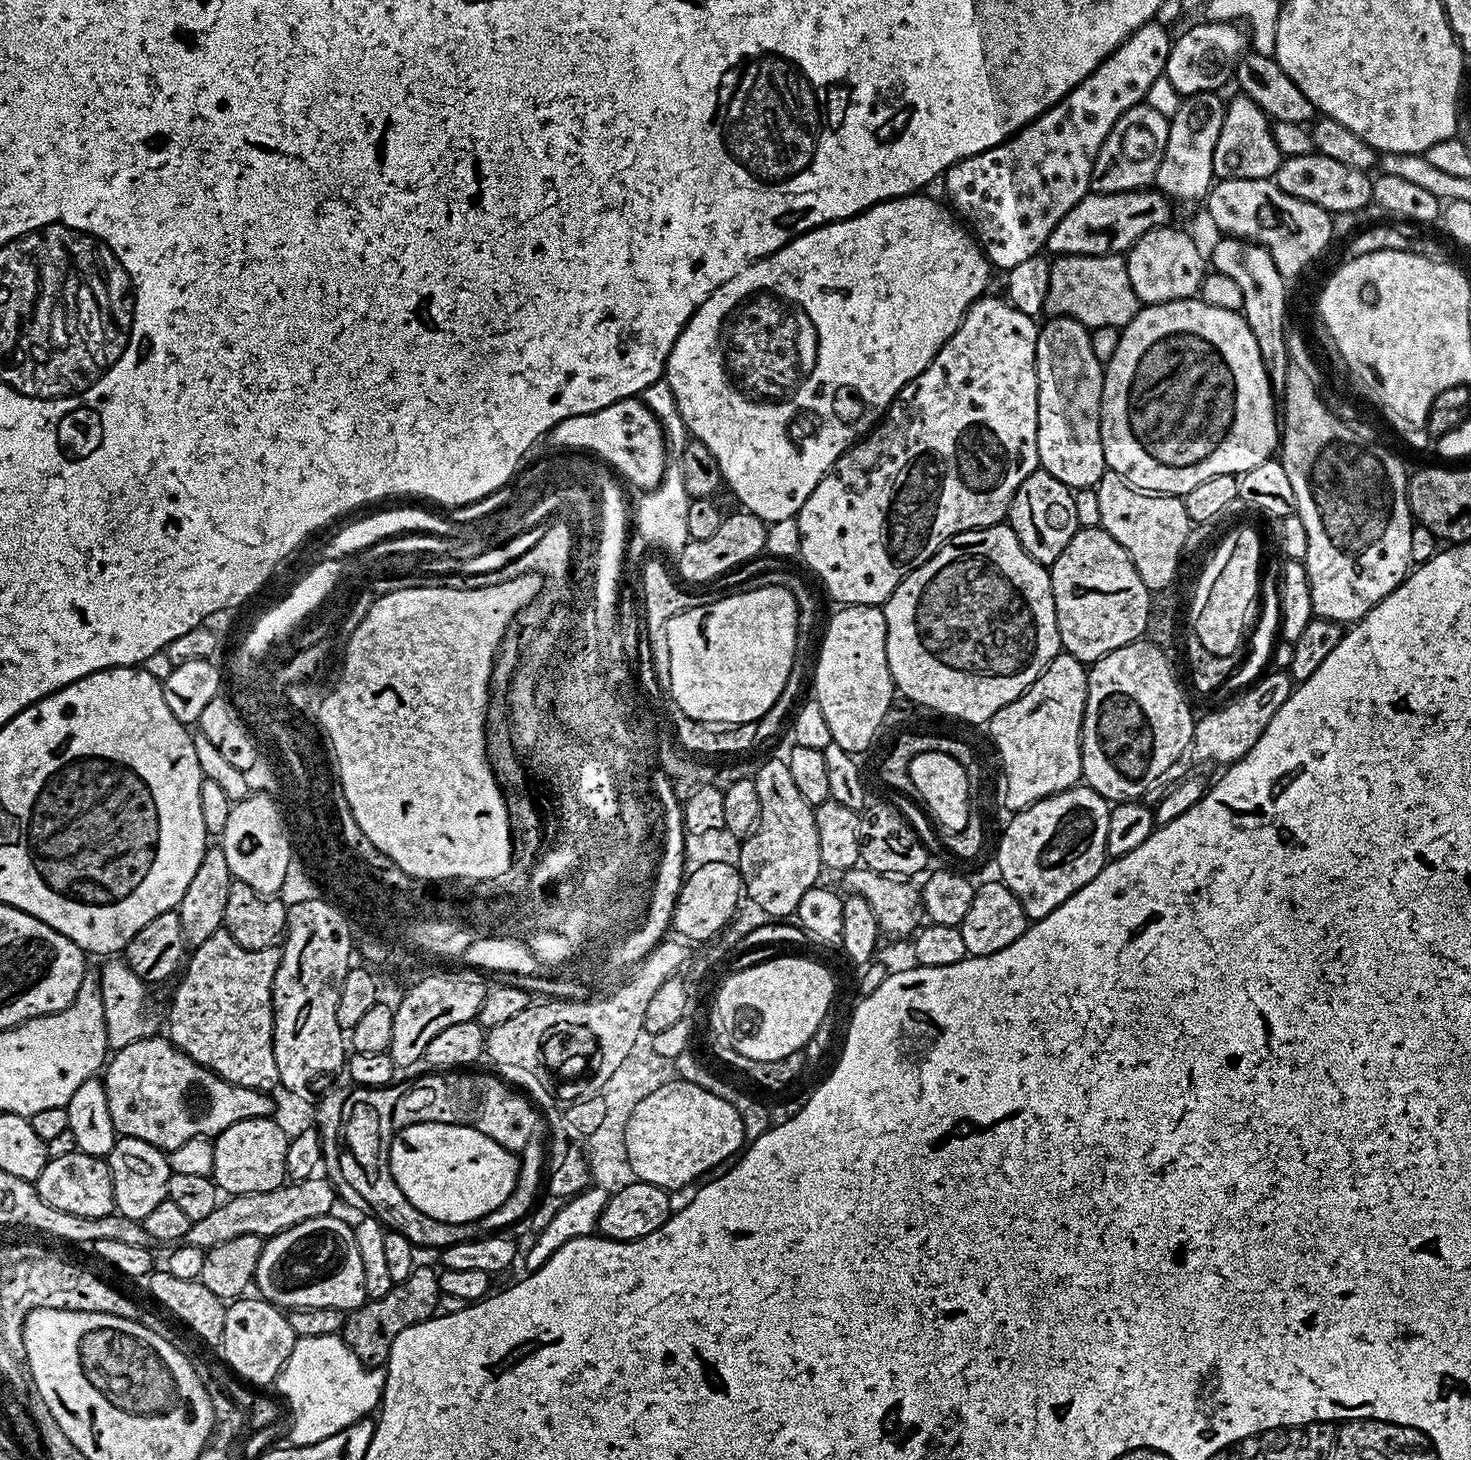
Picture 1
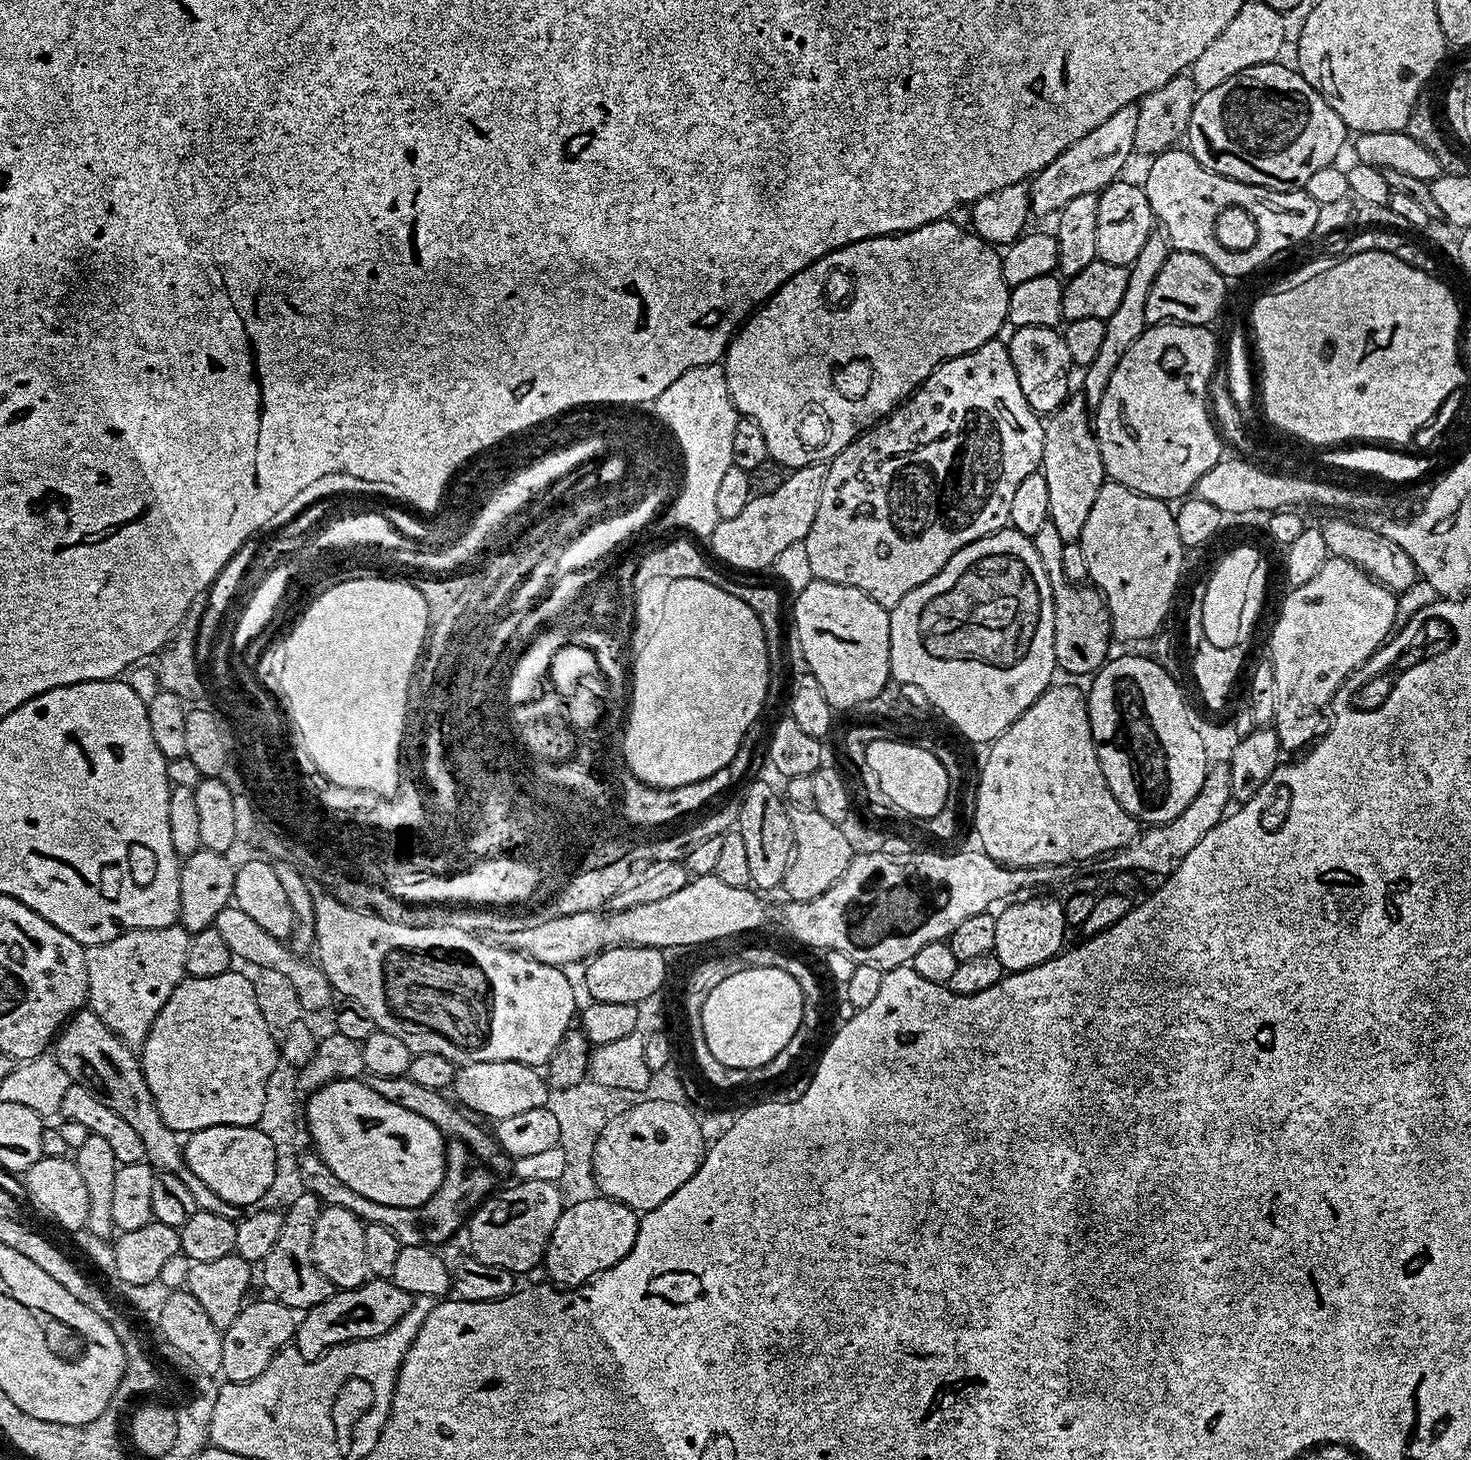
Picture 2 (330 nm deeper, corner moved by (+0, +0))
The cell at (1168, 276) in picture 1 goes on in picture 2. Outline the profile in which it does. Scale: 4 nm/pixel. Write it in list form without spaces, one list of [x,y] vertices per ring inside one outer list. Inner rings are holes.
[[[1124,179],[1113,180],[1097,195],[1098,210],[1096,211],[1094,246],[1096,259],[1128,268],[1136,261],[1138,254],[1142,254],[1142,250],[1149,247],[1151,240],[1148,239],[1152,236],[1154,217],[1147,191],[1139,183],[1131,184]]]

